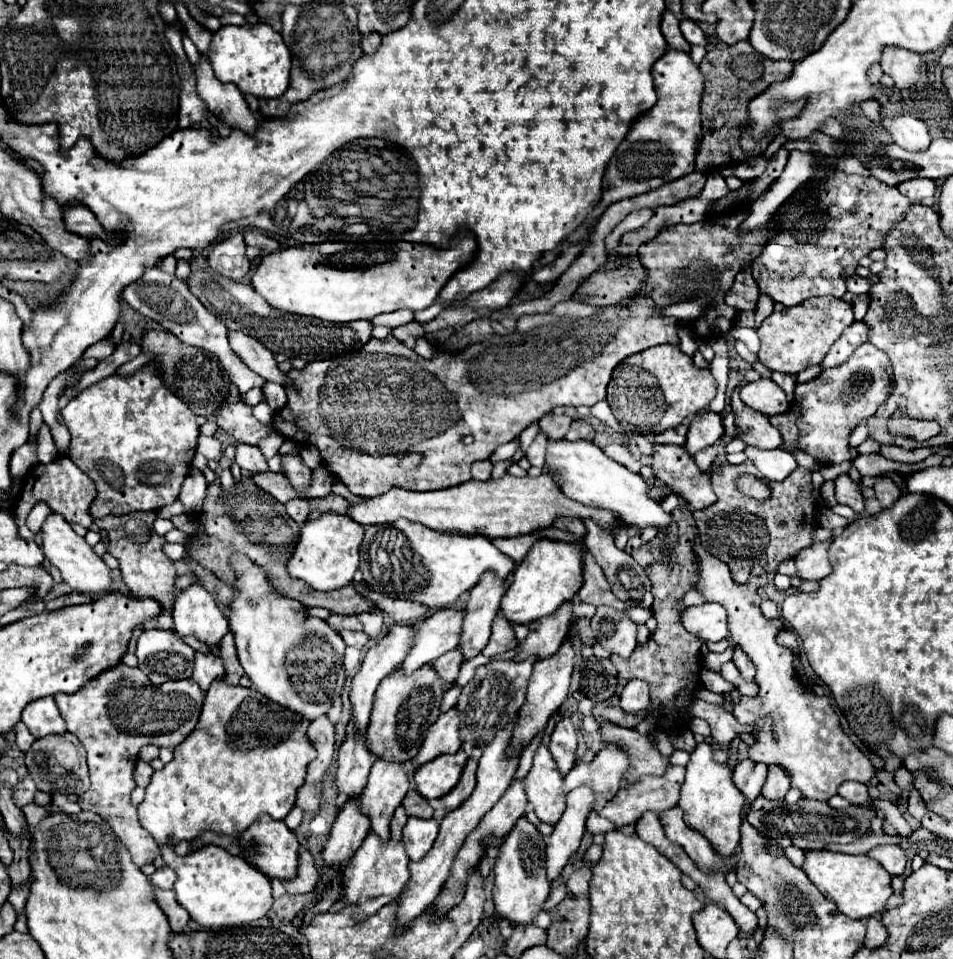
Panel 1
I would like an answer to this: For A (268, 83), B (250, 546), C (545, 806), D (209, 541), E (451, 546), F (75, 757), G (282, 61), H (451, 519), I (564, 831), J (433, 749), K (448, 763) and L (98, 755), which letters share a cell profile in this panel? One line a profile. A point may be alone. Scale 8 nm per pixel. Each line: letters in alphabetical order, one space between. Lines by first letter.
A G
B D
C
E
F
H
I
J
K
L

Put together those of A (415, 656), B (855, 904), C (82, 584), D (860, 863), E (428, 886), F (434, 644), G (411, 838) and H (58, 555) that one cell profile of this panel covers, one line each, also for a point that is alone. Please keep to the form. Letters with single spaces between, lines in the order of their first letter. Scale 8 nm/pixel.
A F
B D
C H
E
G

